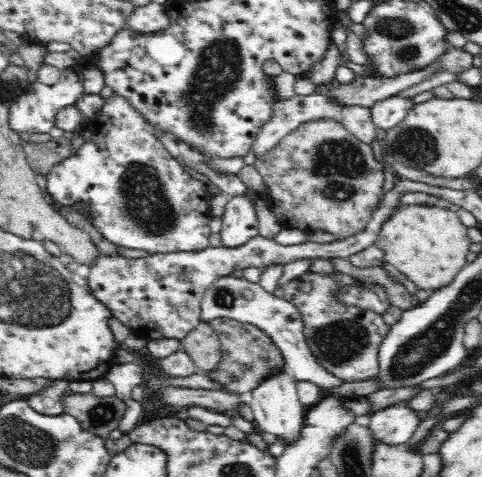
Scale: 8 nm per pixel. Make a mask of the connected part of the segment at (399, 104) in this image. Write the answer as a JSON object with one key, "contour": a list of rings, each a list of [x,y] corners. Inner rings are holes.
{"contour":[[[400,94],[377,101],[370,109],[374,124],[384,131],[393,129],[411,113],[415,104],[412,96],[401,96]]]}

